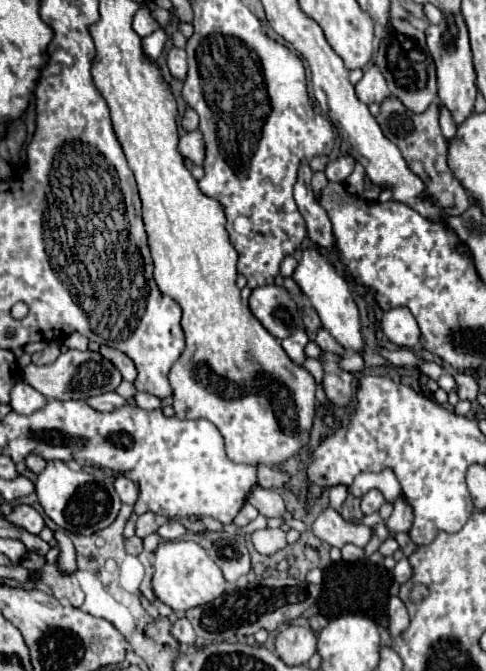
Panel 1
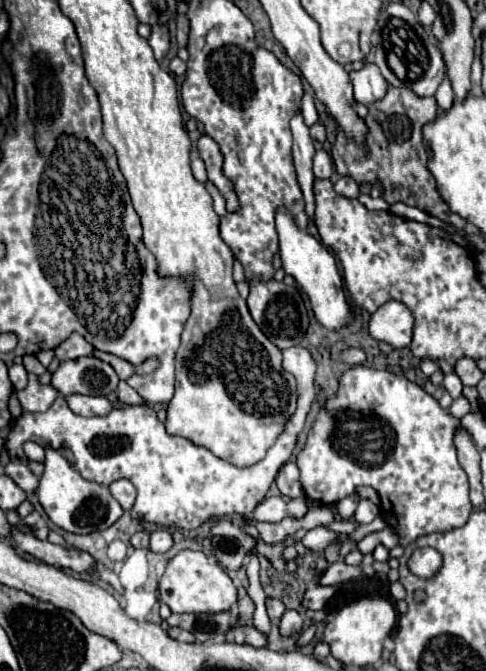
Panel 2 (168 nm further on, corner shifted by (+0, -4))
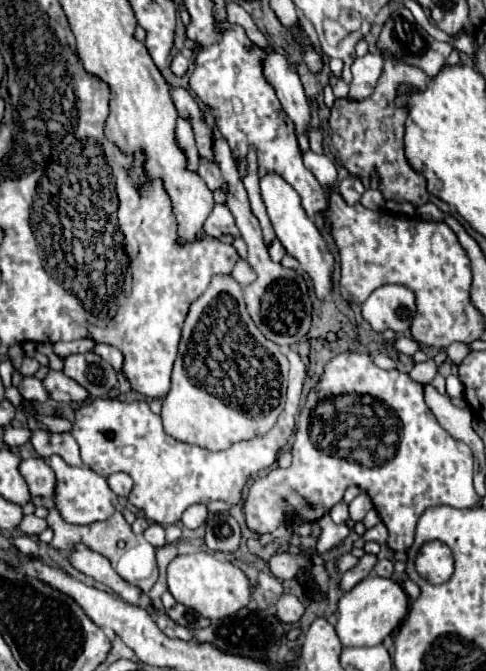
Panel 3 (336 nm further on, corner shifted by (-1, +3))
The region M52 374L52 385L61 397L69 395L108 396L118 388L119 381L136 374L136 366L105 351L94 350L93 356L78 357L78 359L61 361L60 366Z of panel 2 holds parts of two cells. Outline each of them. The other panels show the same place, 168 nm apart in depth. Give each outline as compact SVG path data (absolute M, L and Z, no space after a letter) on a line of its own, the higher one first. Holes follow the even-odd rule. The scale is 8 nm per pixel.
M94 350L93 356L96 356L98 359L101 359L101 361L110 364L114 371L116 371L120 380L127 381L130 376L136 374L135 365L132 365L132 363L129 363L120 357L116 357L116 355L106 353L105 351Z
M96 356L61 361L52 374L52 385L61 397L69 395L108 396L118 388L120 378L112 366Z

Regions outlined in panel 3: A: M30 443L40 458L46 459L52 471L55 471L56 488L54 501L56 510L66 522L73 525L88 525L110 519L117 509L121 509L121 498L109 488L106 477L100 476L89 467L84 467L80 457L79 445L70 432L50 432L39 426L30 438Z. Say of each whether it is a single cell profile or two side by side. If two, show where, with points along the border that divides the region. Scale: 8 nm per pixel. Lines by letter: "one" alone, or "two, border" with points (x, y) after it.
A: two, border (46, 459), (52, 454), (58, 454), (70, 465), (83, 467)

